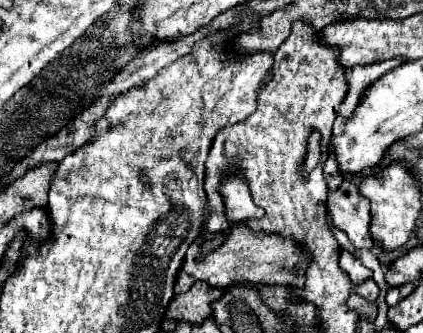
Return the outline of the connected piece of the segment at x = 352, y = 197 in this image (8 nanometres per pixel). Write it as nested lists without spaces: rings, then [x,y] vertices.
[[[348,179],[336,191],[328,195],[328,211],[332,223],[344,231],[356,249],[372,249],[374,241],[370,235],[370,207],[358,191],[348,191]]]

